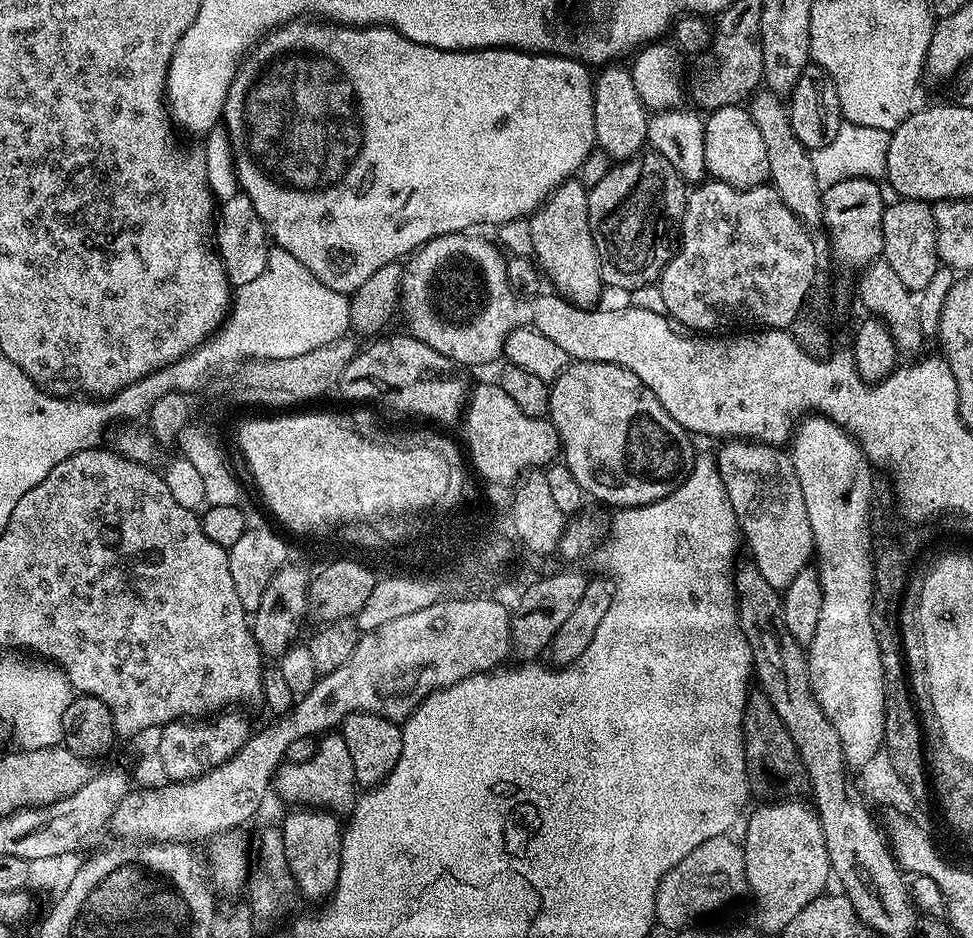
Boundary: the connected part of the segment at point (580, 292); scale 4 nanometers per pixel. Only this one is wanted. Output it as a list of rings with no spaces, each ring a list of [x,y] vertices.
[[[579,179],[565,180],[552,195],[532,213],[529,219],[533,243],[531,255],[543,275],[556,283],[555,291],[565,300],[581,306],[592,306],[606,288],[600,273],[600,255],[588,221],[588,189]]]

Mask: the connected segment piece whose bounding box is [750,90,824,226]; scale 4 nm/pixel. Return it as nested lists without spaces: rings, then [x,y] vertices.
[[[760,90],[751,97],[750,111],[754,124],[762,133],[762,140],[766,142],[766,154],[770,157],[771,187],[776,189],[782,202],[786,202],[789,210],[805,225],[819,225],[824,215],[824,207],[820,201],[822,189],[814,174],[812,152],[805,148],[804,143],[794,134],[785,101],[775,92]]]

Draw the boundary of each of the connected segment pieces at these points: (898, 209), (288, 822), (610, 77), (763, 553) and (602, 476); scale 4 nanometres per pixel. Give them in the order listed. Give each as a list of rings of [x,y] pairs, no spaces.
[[[896,198],[885,207],[882,218],[883,259],[898,273],[898,278],[906,282],[913,293],[920,294],[923,288],[932,284],[936,276],[936,213],[931,203],[922,200]]]
[[[300,806],[285,818],[284,824],[279,825],[282,834],[282,842],[286,846],[286,862],[290,862],[290,870],[296,879],[296,887],[299,895],[308,900],[327,901],[336,889],[338,882],[338,870],[340,869],[340,847],[344,841],[342,835],[342,820],[337,813],[331,810],[317,810],[312,806]]]
[[[616,66],[601,67],[594,76],[594,130],[596,147],[606,150],[613,161],[623,162],[637,155],[648,144],[650,112],[638,94],[631,71],[627,67],[612,67]]]
[[[732,438],[721,450],[718,460],[726,466],[724,484],[736,511],[746,544],[752,547],[751,559],[756,569],[770,582],[770,586],[783,589],[814,556],[812,527],[806,510],[806,498],[792,465],[792,457],[783,447]]]
[[[572,360],[557,375],[555,380],[551,381],[550,391],[548,393],[548,410],[547,415],[552,421],[552,425],[558,430],[560,435],[560,446],[562,449],[563,463],[568,465],[570,474],[574,474],[574,478],[578,478],[578,486],[582,486],[582,490],[589,497],[592,496],[596,500],[605,500],[608,504],[616,504],[617,509],[621,508],[637,508],[643,504],[653,504],[662,498],[666,498],[666,494],[670,494],[674,490],[678,490],[678,486],[682,486],[686,482],[686,478],[696,469],[696,457],[698,449],[692,445],[693,437],[687,428],[683,428],[678,421],[670,414],[670,410],[666,410],[666,406],[662,406],[662,402],[654,394],[654,390],[650,390],[642,382],[642,378],[638,378],[638,374],[634,374],[628,368],[623,368],[617,364],[607,364],[606,362],[594,362],[593,360]]]

